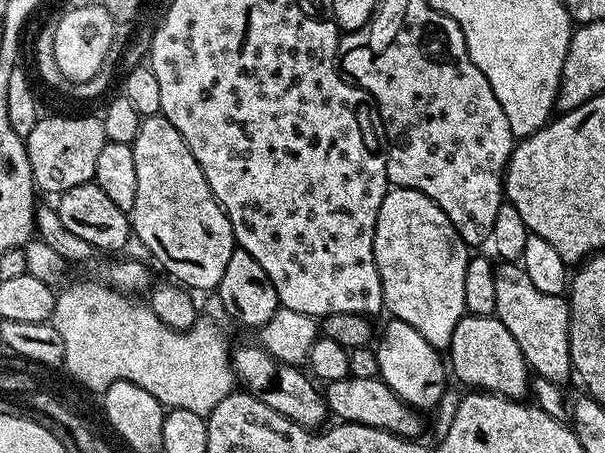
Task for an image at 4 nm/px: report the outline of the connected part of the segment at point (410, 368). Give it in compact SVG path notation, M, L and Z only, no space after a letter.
M391 318L389 322L375 346L380 380L386 382L390 391L394 391L394 395L401 397L413 409L425 411L434 408L444 397L446 361L441 350L430 347L430 343L415 331L412 324L396 318Z

